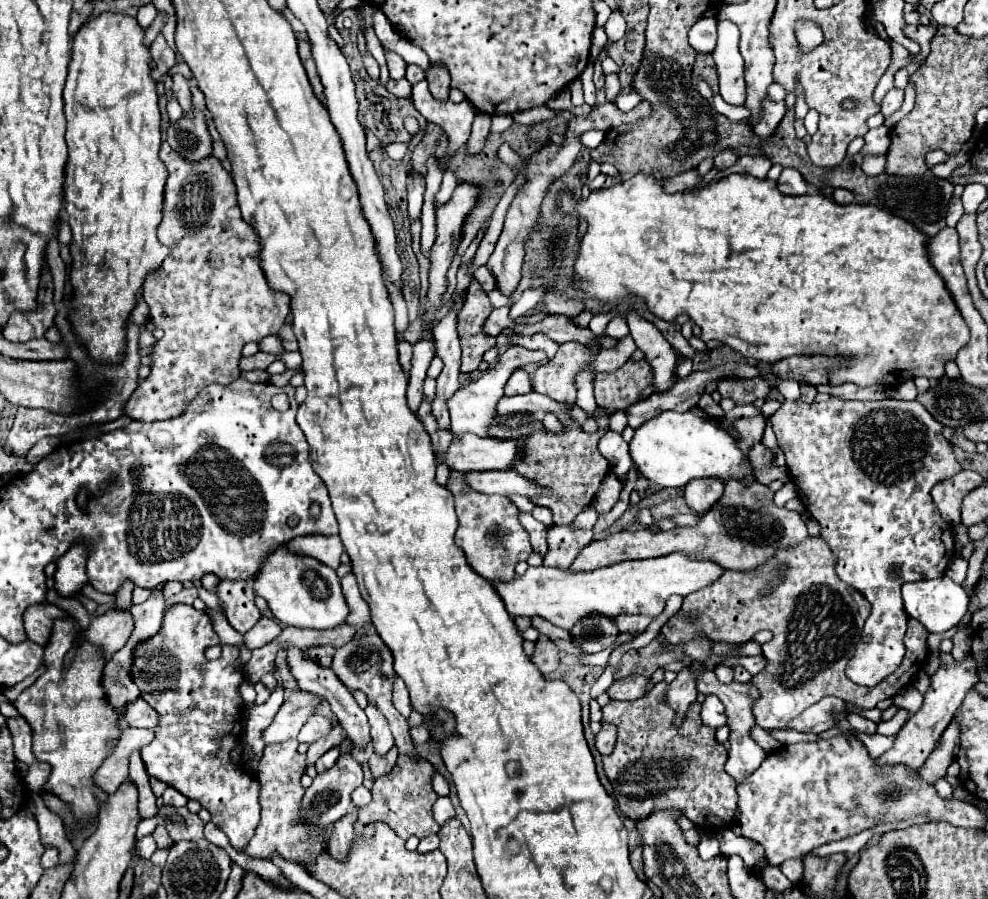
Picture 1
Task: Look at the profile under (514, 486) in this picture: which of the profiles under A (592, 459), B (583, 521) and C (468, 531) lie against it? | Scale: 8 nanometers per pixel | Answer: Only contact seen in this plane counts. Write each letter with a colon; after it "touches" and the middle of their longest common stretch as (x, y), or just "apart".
A: touches (533, 482)
B: apart
C: touches (479, 491)

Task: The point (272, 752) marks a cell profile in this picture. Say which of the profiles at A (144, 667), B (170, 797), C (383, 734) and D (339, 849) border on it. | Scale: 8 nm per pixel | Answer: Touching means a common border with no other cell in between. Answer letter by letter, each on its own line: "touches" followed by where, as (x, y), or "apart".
A: touches (260, 810)
B: apart
C: apart
D: touches (327, 841)

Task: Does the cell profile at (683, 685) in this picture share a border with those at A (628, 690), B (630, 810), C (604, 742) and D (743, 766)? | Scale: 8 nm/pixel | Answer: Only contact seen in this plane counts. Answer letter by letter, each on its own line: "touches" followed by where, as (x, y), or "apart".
A: apart
B: touches (668, 703)
C: apart
D: touches (696, 679)

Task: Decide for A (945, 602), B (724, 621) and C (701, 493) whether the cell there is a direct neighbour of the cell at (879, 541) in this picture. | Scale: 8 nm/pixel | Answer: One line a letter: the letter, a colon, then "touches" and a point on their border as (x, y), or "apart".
A: touches (913, 581)
B: touches (864, 623)
C: apart

